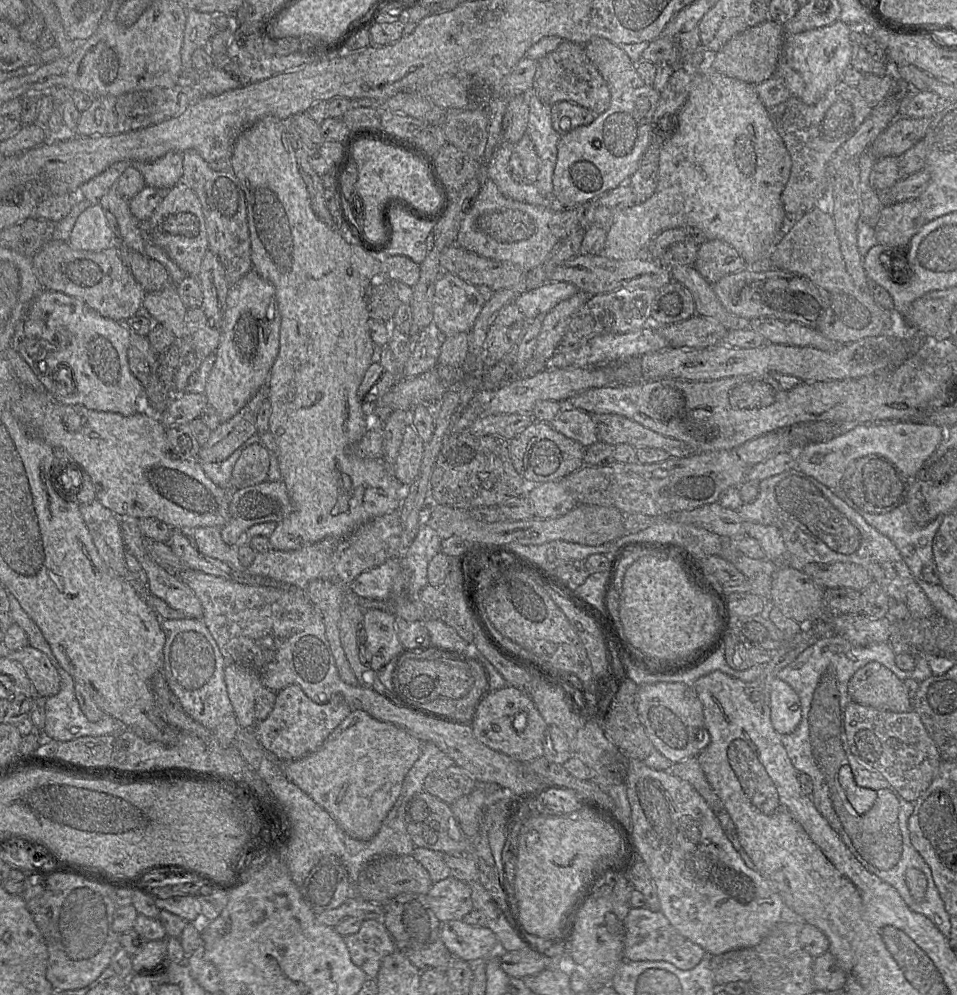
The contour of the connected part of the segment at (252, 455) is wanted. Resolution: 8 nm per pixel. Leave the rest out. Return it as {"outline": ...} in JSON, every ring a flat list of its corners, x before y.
{"outline":[[262,444,244,449,236,461,230,486,233,489,246,488,267,481,270,467,269,452]]}

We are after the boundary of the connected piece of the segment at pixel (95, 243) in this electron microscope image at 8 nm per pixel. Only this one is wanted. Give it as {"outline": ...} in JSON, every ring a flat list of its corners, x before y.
{"outline":[[90,203,90,207,80,214,68,242,77,250,90,252,101,252,115,247,116,235,109,227,100,204]]}

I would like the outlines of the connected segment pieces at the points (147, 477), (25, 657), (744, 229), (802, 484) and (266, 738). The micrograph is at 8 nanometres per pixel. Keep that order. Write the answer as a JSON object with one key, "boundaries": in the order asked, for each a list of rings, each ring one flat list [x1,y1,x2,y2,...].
{"boundaries":[[[11,380,10,383,10,385,6,385,6,409,10,411,16,421,30,437,43,440,52,448,63,448,73,460,74,466,87,473,90,477,95,489,96,499,119,519,135,519,139,521,142,519,157,519,169,526,171,531,178,530,186,532,190,532,196,528,222,528,227,523,229,518,230,492,233,489,224,489,214,484,202,470,199,461,184,460,173,455,168,447,166,427,158,419,158,415,156,417,149,412,138,412,130,416,124,416,118,413,90,410,81,405,65,405,56,401,47,391,36,392,31,388,22,385,19,380]],[[28,645,11,651,10,658,23,667,39,696,49,698,59,692,59,674,43,652]],[[708,52,709,58,704,60,698,66,698,73,695,74,694,79,691,82,691,90,688,98,678,113,679,126,677,131,664,143,659,151,659,174,655,192,645,201,628,207,617,215,607,231,607,239,603,250,603,255,606,257,616,260,628,260,644,256,648,244,662,231,680,226,691,226,700,229,706,236,707,240,719,239,734,247,745,259,747,268,753,271,778,269,770,265,769,255,785,233,784,218,786,212,782,204,781,194,790,176,792,166,791,157,783,139,773,125,768,109,759,98,755,86,749,82,716,71,710,65,711,54,715,53]],[[791,469,761,480,757,498,743,503,738,512,744,520,774,526,780,531,786,547,785,563,780,564,798,570,812,562,858,564,871,574,891,599,906,604,912,618,930,618,938,614,894,543,828,487,805,472]],[[289,685,276,693,272,711,265,720,256,723,254,733,275,760,293,761,315,752,351,712,350,706,339,694,325,704,317,704,299,686]]]}

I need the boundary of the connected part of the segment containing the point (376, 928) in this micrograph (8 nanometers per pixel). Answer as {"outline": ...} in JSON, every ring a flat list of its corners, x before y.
{"outline":[[364,920,359,931,344,937,351,960,368,979,378,975,382,960,397,948,382,920]]}

